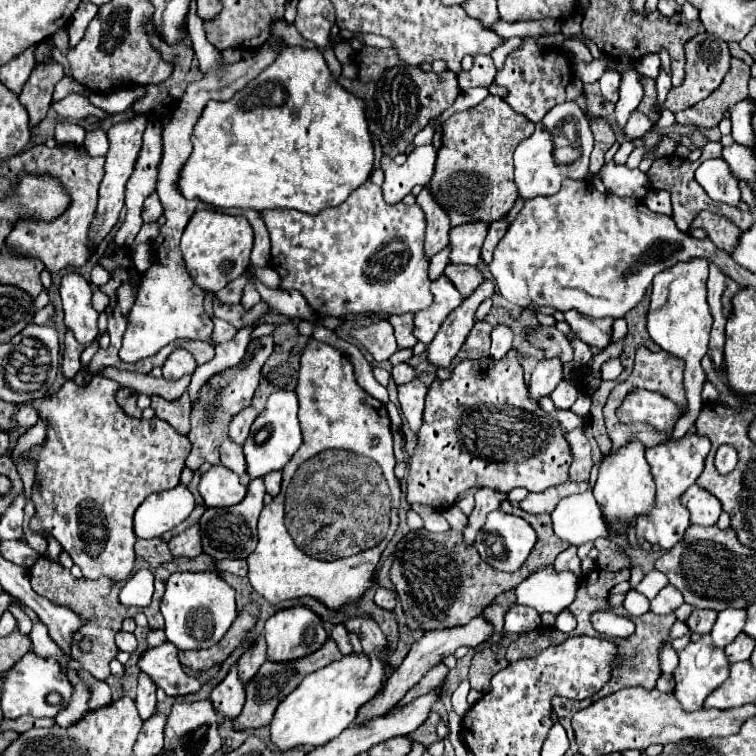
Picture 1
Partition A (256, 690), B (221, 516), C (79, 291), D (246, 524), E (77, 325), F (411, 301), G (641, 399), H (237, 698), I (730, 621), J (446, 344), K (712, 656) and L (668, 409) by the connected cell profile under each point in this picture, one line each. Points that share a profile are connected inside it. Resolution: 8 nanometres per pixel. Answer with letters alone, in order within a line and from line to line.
A
B D
C E
F
G L
H
I
J
K

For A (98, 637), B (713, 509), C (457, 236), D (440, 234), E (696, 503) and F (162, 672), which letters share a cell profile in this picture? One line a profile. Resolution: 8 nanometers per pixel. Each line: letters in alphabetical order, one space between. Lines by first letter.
A
B E
C
D
F

